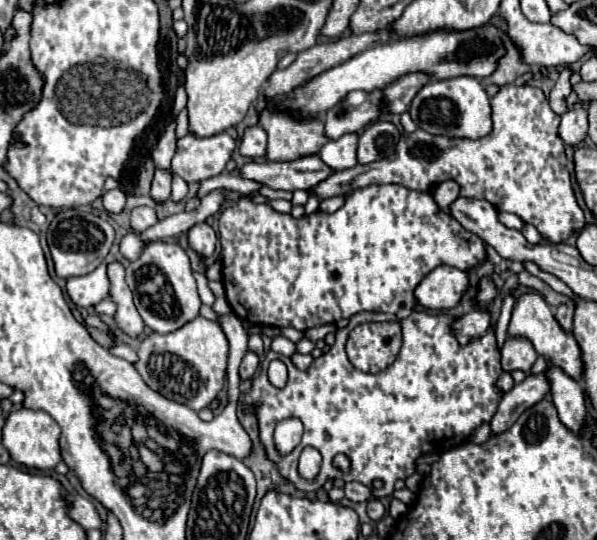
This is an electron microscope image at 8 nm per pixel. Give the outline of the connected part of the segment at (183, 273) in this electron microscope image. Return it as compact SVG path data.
M150 243L142 257L126 267L126 283L134 293L134 305L140 317L156 333L176 331L184 323L192 321L202 305L196 291L196 281L192 277L190 259L186 251L176 243Z

